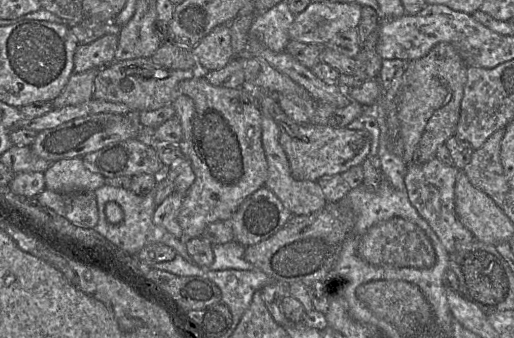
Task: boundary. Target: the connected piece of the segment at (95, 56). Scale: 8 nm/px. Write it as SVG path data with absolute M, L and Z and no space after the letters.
M106 33L92 43L79 44L74 54L73 73L102 69L115 62L118 35Z

